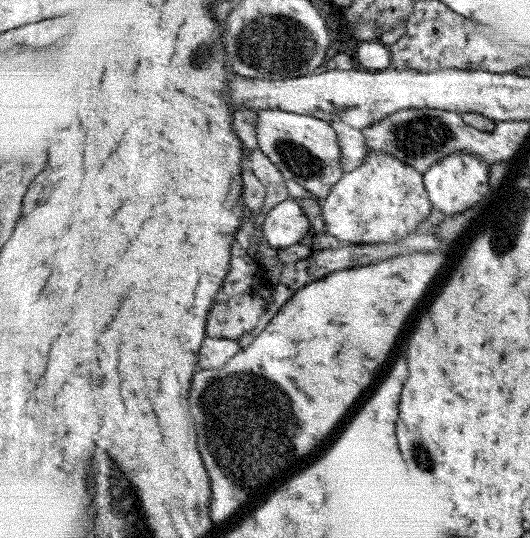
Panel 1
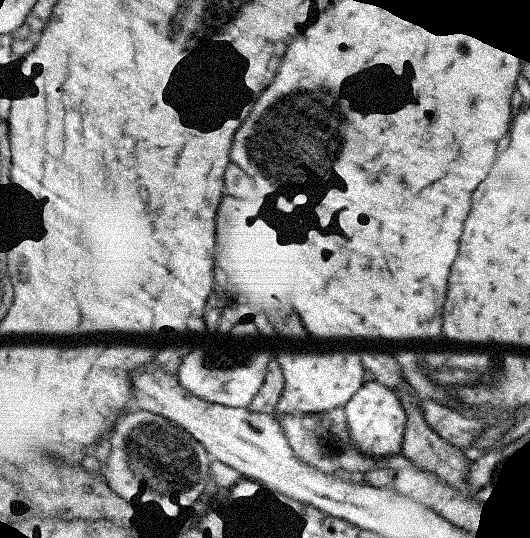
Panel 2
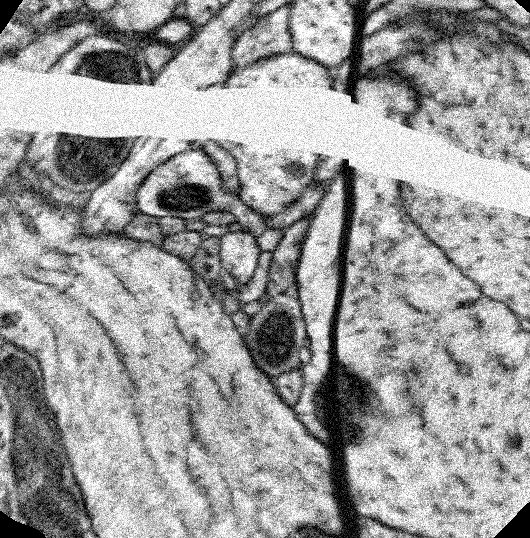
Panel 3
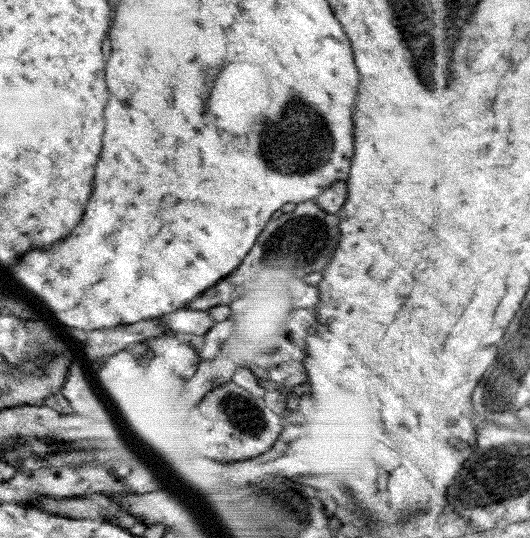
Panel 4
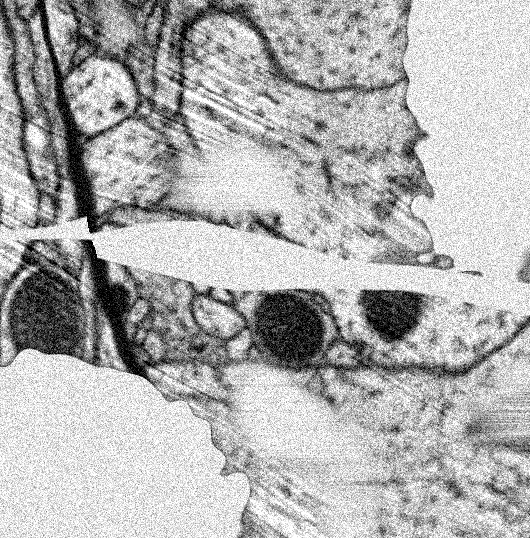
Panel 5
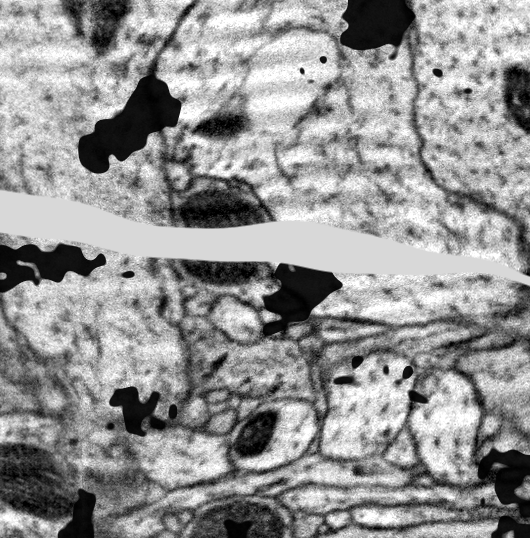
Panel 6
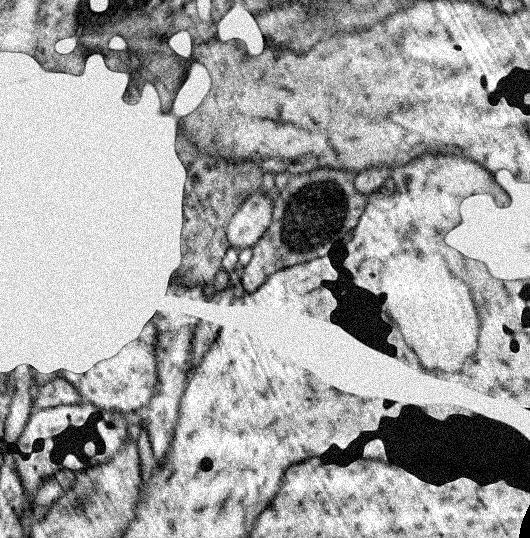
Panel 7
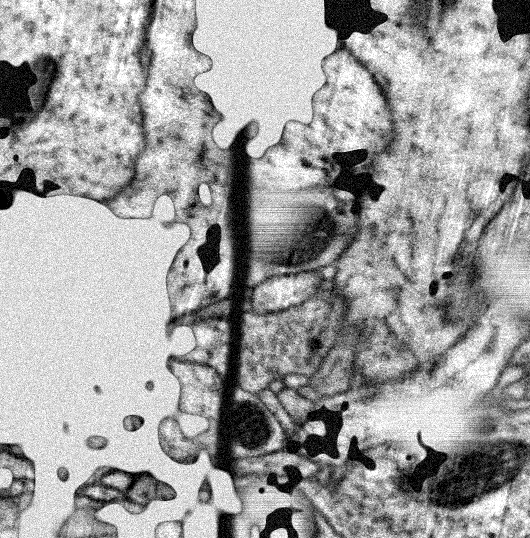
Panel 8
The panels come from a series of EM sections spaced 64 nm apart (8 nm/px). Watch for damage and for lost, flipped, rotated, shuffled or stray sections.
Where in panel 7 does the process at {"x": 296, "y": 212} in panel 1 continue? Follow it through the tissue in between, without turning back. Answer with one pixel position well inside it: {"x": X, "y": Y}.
{"x": 249, "y": 223}

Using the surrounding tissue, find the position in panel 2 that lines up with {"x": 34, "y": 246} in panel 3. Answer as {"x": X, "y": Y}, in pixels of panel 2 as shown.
{"x": 63, "y": 375}

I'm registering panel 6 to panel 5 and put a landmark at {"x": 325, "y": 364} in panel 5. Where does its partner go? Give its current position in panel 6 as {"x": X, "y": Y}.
{"x": 177, "y": 193}

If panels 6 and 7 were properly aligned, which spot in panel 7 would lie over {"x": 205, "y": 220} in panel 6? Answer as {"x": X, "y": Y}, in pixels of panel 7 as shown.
{"x": 317, "y": 204}

